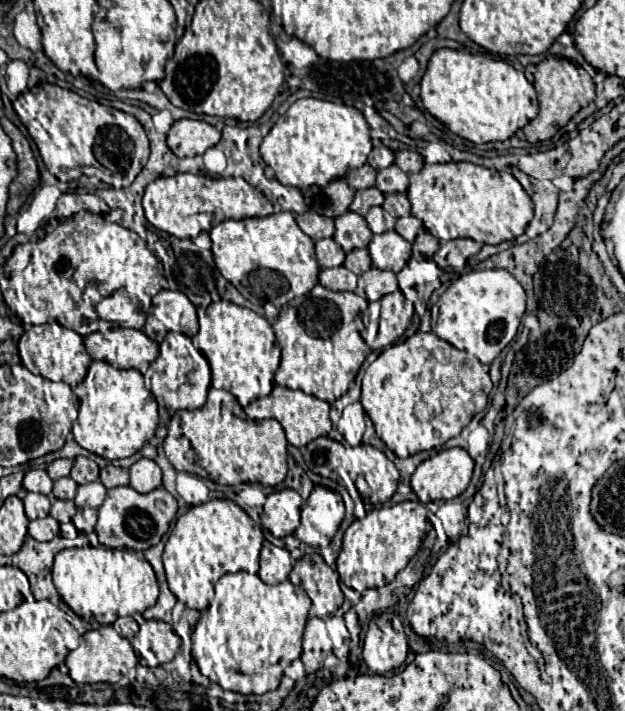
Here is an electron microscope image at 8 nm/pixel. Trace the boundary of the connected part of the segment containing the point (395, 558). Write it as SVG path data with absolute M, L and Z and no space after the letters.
M400 502L390 508L374 508L366 518L354 520L344 532L342 552L336 562L340 580L358 592L390 584L420 550L426 536L426 522L428 510L420 502Z

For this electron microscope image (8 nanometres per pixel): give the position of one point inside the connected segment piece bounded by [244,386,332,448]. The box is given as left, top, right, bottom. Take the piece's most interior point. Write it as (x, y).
(303, 417)

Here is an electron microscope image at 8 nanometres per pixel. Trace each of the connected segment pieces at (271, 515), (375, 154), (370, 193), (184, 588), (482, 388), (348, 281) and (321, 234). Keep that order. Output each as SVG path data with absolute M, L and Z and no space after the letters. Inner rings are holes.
M290 488L272 492L264 504L264 514L268 516L262 518L264 528L268 528L276 538L294 534L294 530L300 524L300 506L302 506L302 498L298 492Z
M386 146L374 148L374 150L370 152L370 156L368 156L368 162L370 162L370 166L376 168L376 170L388 168L388 166L394 162L394 152L392 152L390 148L386 148Z
M366 188L366 190L358 190L354 196L354 202L350 206L350 210L358 212L360 216L366 216L366 212L372 206L380 206L384 202L384 194L378 188Z
M214 498L192 506L176 520L162 554L172 594L176 594L176 598L184 602L186 608L200 612L206 610L214 598L214 584L220 576L240 570L258 575L262 542L262 528L232 500Z
M416 332L404 342L392 344L386 348L368 368L362 380L362 398L360 404L370 416L378 438L398 456L408 458L422 450L432 450L458 436L464 426L474 418L474 414L486 410L488 394L492 382L480 360L464 350L454 348L446 340L438 338L432 332Z
M344 266L328 268L328 270L320 272L320 284L326 286L328 290L334 290L334 292L356 290L356 280L358 280L358 276Z
M312 210L296 216L296 222L300 226L300 230L304 234L308 234L312 240L320 240L320 238L332 238L334 234L334 220L320 216Z

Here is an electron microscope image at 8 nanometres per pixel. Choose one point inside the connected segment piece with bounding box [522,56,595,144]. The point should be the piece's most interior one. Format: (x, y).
(563, 88)

